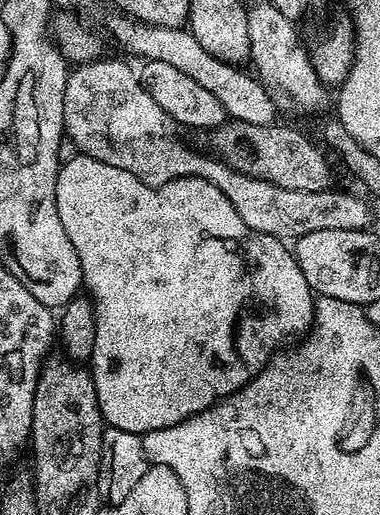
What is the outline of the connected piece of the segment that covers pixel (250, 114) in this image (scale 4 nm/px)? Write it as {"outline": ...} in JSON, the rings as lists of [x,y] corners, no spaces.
{"outline":[[[117,17],[110,22],[110,34],[120,49],[135,54],[138,60],[148,62],[164,60],[168,64],[172,64],[172,68],[177,68],[179,72],[192,76],[192,80],[196,80],[196,84],[208,88],[208,92],[212,92],[212,96],[216,96],[216,100],[220,100],[220,104],[224,104],[227,119],[257,126],[268,126],[275,121],[275,95],[267,90],[253,73],[245,74],[241,65],[221,62],[216,56],[204,52],[204,48],[200,48],[196,36],[190,34],[189,29],[181,26],[160,28],[138,22],[135,18]]]}

